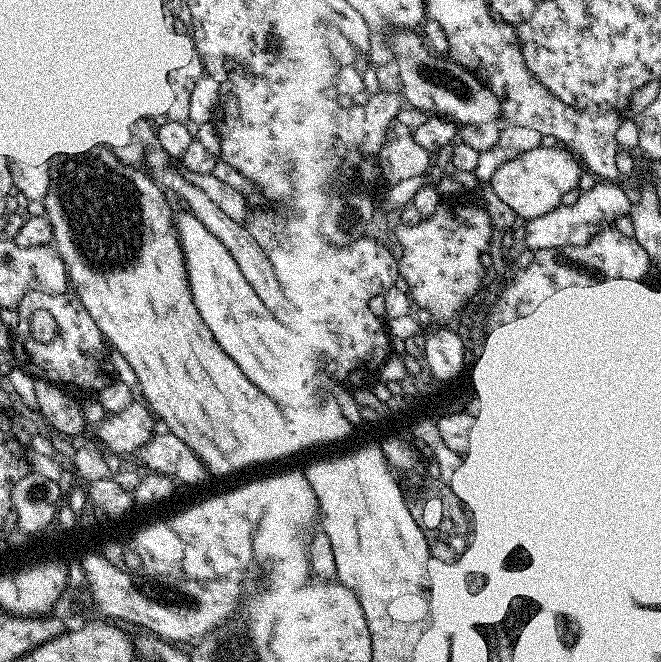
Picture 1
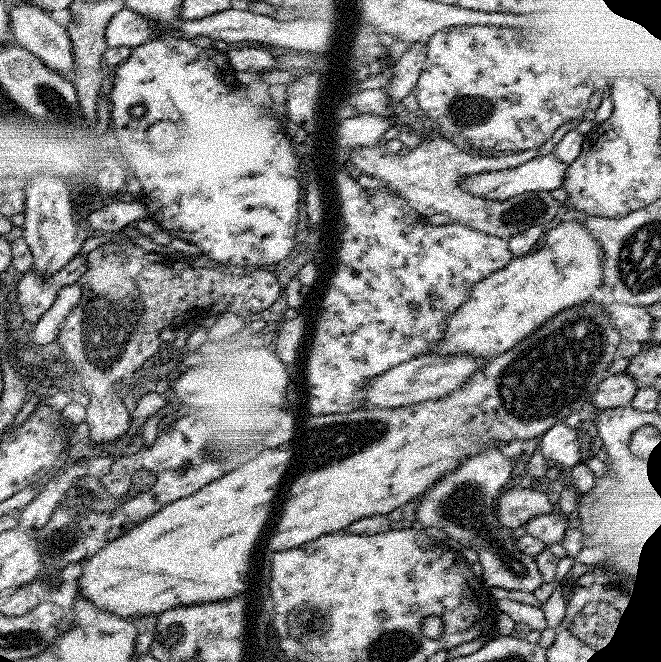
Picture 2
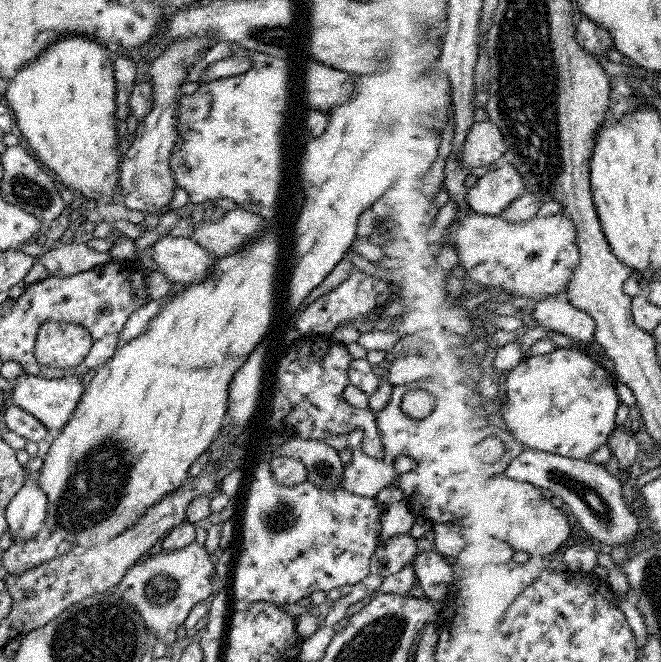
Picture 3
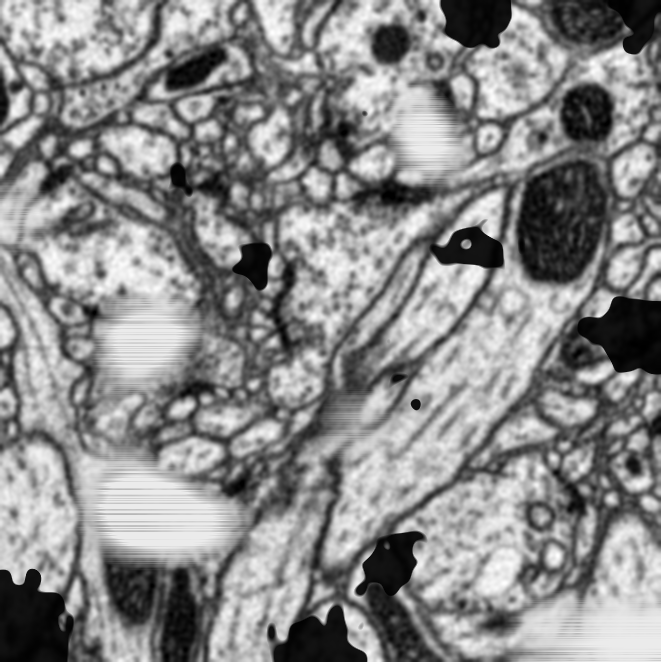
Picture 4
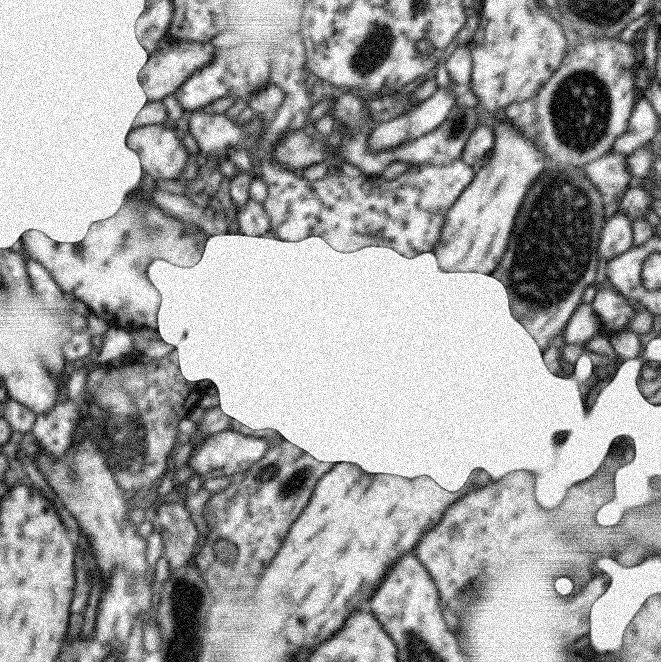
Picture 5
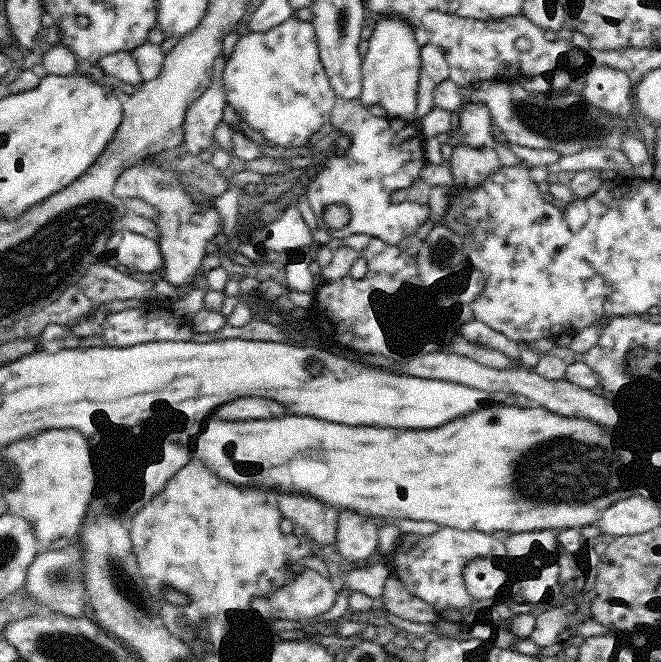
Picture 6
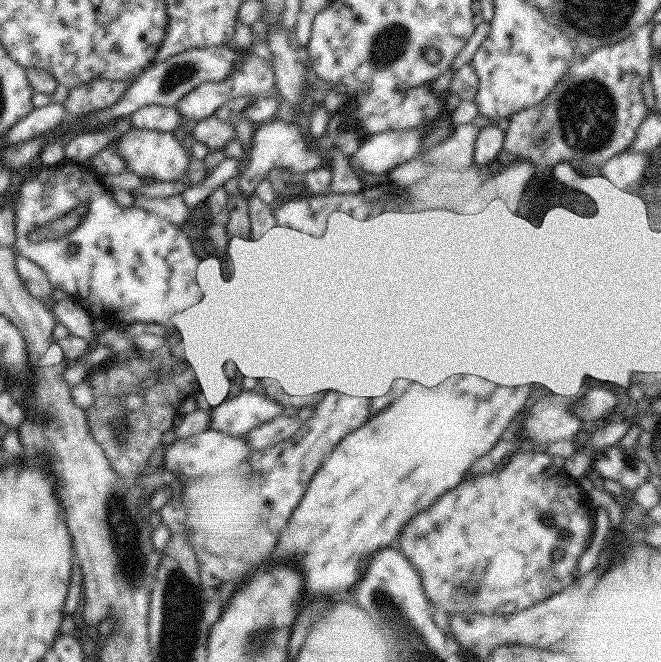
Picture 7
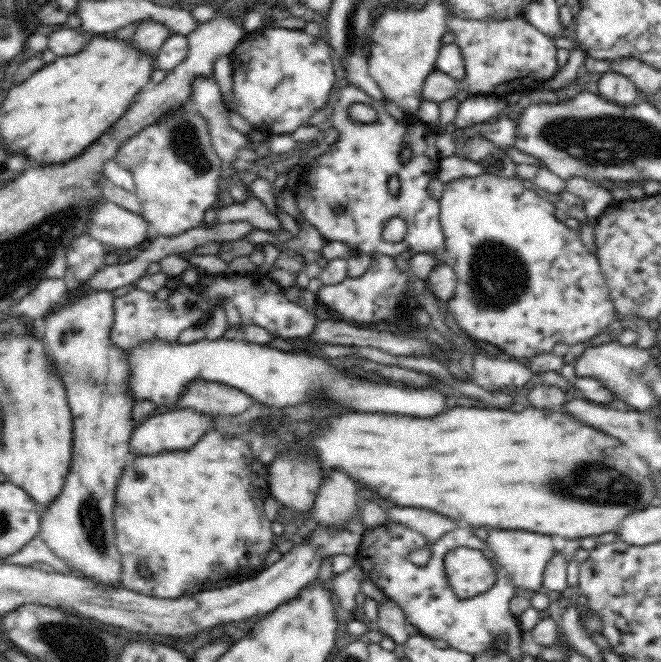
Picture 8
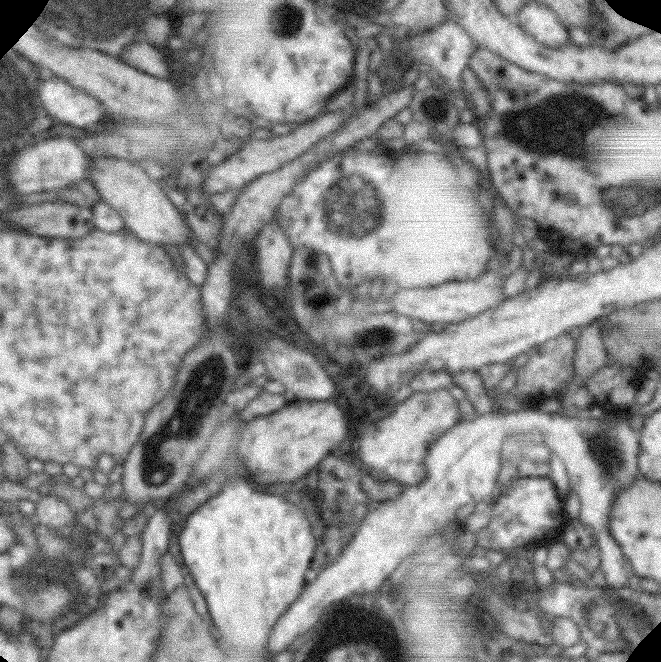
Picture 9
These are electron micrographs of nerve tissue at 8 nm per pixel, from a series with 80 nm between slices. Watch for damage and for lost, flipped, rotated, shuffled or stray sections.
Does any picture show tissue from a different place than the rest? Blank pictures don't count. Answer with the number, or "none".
9

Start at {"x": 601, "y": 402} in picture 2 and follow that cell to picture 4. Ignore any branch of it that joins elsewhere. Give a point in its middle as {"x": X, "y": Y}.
{"x": 625, "y": 229}

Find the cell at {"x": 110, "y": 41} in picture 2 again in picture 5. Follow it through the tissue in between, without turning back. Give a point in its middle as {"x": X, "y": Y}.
{"x": 170, "y": 66}

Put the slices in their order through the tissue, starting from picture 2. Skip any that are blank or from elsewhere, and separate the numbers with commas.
2, 5, 7, 4, 1, 6, 3, 8

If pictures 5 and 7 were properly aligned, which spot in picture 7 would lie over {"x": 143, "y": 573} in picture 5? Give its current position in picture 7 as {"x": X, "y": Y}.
{"x": 136, "y": 569}

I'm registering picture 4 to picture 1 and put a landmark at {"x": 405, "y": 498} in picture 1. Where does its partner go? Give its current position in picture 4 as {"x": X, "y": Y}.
{"x": 243, "y": 519}

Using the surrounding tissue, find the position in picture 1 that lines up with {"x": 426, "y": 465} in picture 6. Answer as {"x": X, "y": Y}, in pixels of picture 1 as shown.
{"x": 175, "y": 326}

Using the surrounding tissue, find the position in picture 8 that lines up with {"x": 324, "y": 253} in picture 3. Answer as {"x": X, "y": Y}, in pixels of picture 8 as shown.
{"x": 245, "y": 350}

